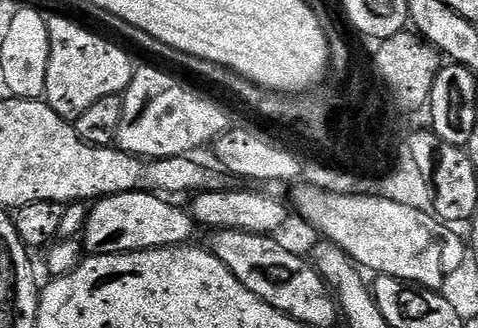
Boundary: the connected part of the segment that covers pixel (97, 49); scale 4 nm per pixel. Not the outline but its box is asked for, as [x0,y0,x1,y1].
[44,17,136,120]

